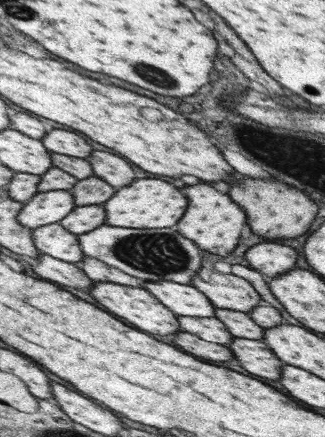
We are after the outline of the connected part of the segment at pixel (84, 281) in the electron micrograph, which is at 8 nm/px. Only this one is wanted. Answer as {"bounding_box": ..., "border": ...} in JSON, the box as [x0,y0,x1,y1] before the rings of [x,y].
{"bounding_box":[29,253,94,291],"border":[[[40,253],[38,257],[29,259],[32,271],[52,283],[76,287],[84,291],[89,291],[89,287],[94,283],[75,263],[60,261],[50,255]]]}

